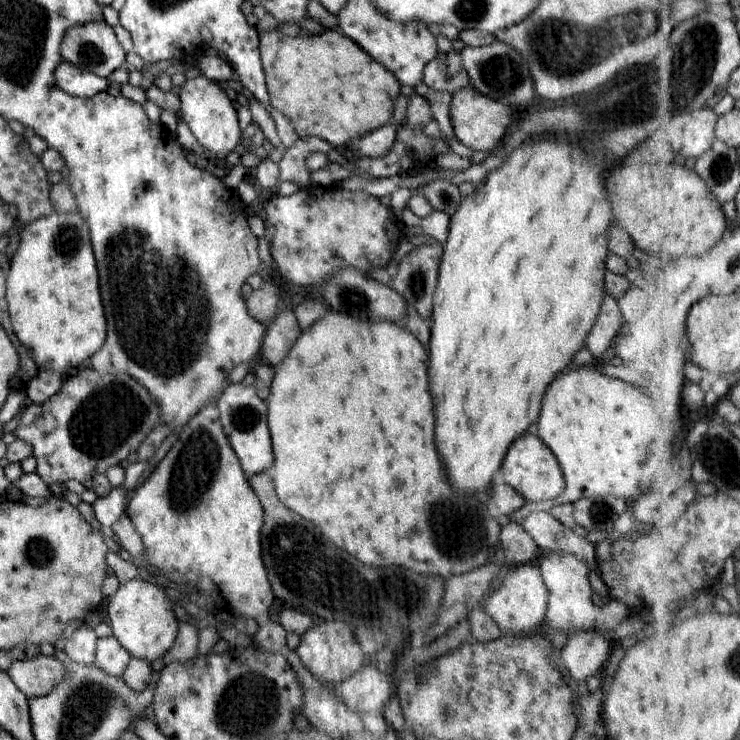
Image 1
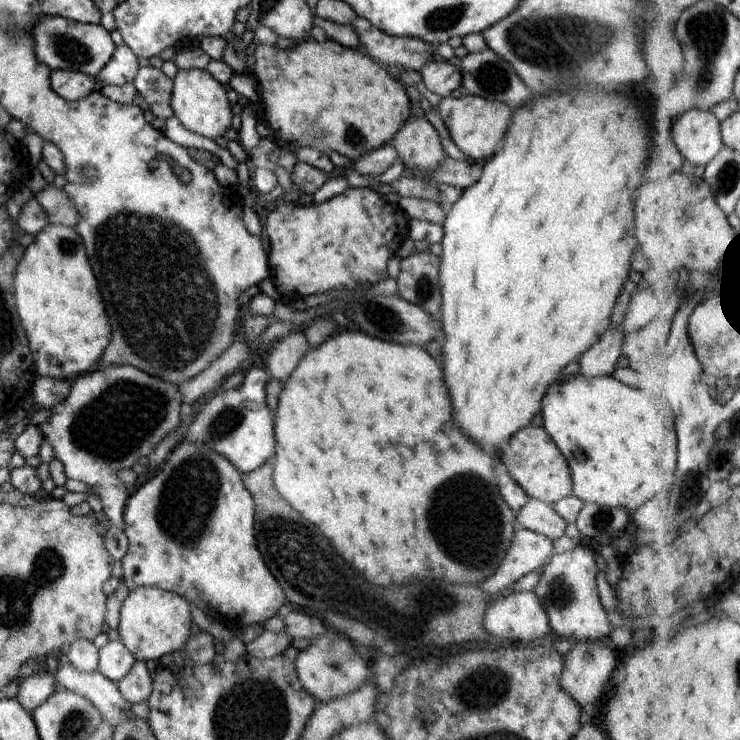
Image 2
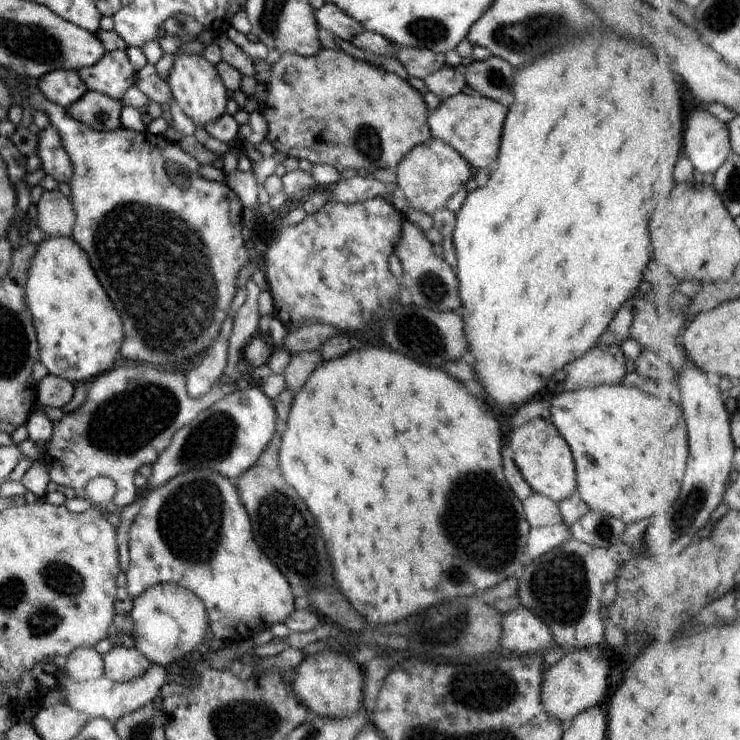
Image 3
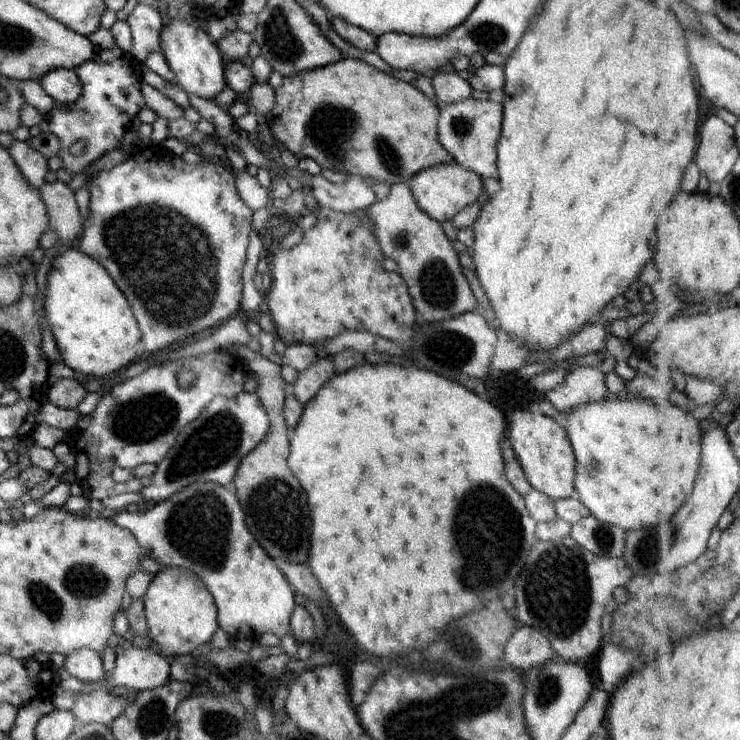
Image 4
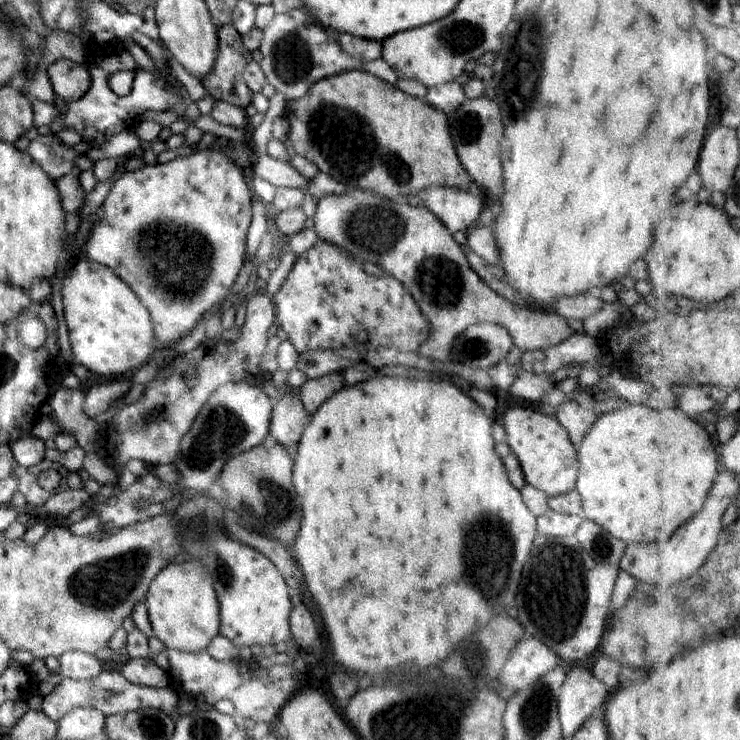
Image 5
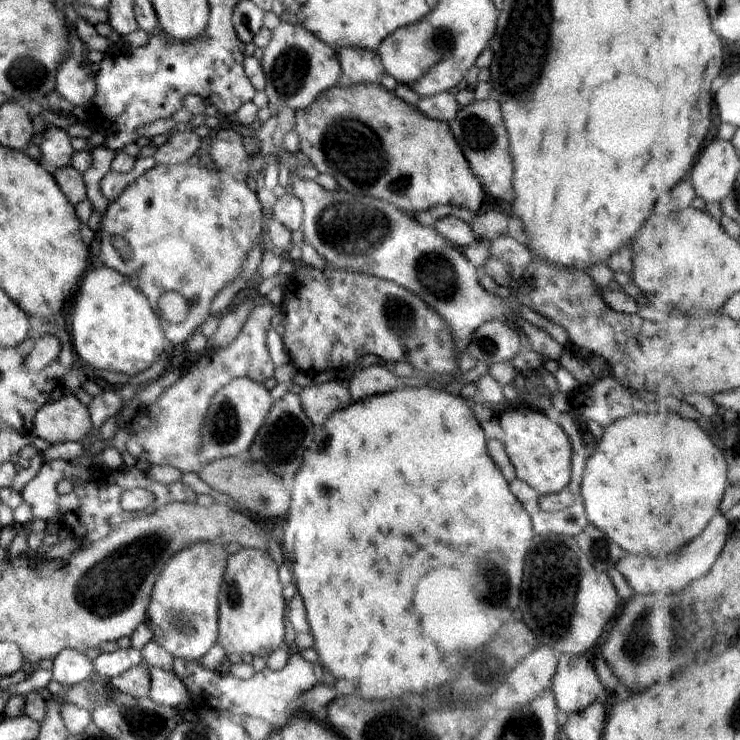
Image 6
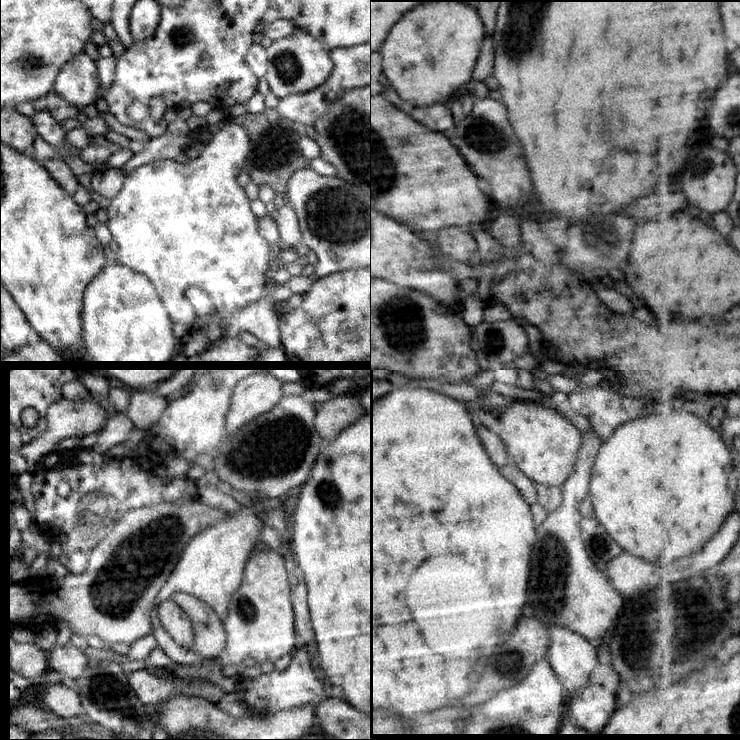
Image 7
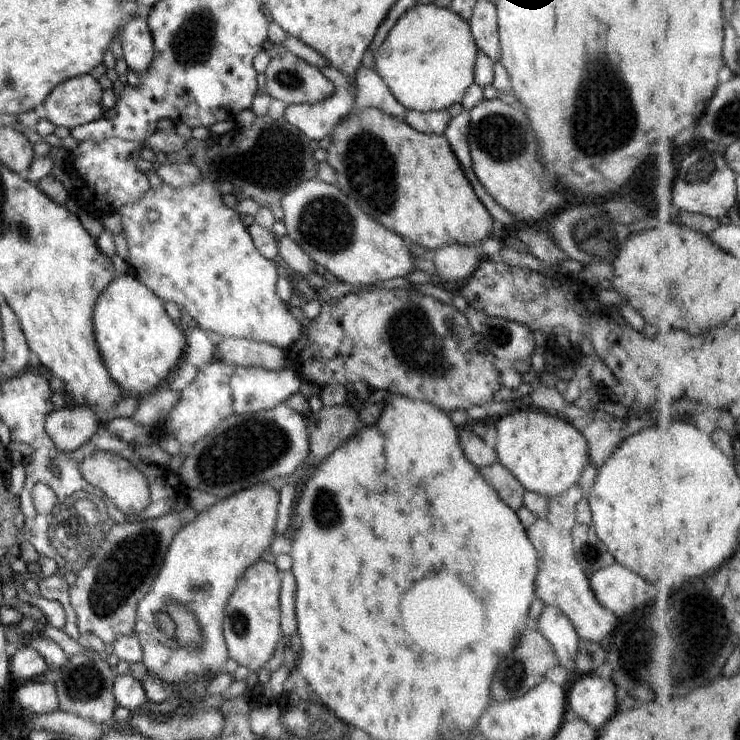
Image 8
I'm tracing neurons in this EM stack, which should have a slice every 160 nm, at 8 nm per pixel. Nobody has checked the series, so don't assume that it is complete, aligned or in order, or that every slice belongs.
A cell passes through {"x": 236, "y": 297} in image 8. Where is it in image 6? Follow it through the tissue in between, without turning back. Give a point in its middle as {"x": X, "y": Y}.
{"x": 190, "y": 228}

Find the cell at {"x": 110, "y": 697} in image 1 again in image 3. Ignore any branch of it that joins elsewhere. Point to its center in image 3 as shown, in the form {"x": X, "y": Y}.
{"x": 56, "y": 725}

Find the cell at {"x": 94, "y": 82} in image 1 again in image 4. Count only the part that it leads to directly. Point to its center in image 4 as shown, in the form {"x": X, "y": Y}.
{"x": 64, "y": 85}

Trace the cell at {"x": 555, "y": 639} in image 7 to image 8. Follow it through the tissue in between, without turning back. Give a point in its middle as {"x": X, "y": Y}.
{"x": 556, "y": 628}

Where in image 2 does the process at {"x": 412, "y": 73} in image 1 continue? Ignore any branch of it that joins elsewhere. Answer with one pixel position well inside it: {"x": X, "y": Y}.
{"x": 409, "y": 54}

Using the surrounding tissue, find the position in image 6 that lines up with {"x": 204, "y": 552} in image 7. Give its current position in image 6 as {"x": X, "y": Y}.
{"x": 195, "y": 553}

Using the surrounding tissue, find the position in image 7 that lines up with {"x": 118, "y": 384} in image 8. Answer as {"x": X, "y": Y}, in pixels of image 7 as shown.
{"x": 127, "y": 383}

